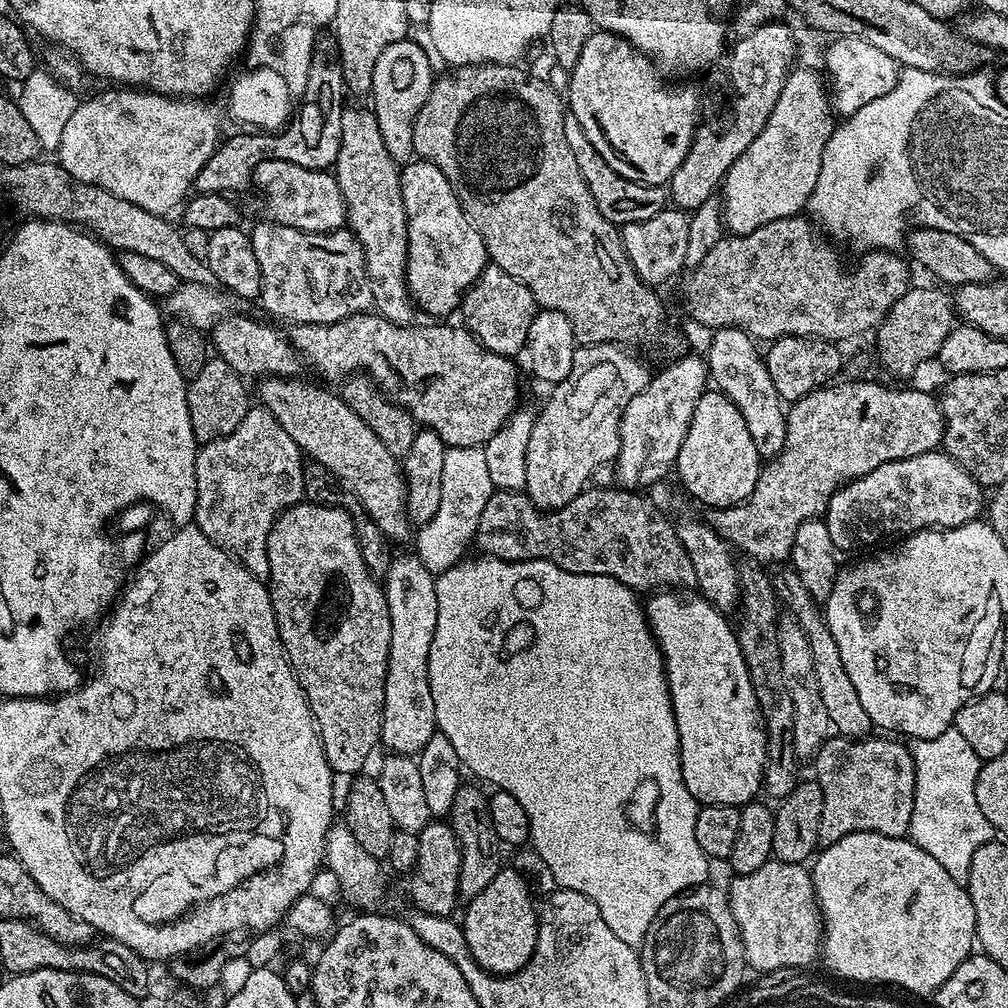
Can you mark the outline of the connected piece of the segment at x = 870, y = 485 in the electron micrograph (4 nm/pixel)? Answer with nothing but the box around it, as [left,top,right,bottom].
[826,450,986,550]

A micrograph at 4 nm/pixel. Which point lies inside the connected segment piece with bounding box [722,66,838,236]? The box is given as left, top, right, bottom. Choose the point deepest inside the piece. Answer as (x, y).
(774, 177)

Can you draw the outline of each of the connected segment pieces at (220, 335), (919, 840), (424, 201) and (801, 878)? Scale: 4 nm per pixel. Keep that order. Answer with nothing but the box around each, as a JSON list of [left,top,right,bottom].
[[210,315,302,378],[908,726,994,885],[400,158,490,318],[726,858,822,971]]

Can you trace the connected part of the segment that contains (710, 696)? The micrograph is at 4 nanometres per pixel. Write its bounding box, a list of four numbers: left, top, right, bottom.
[646,590,766,806]

